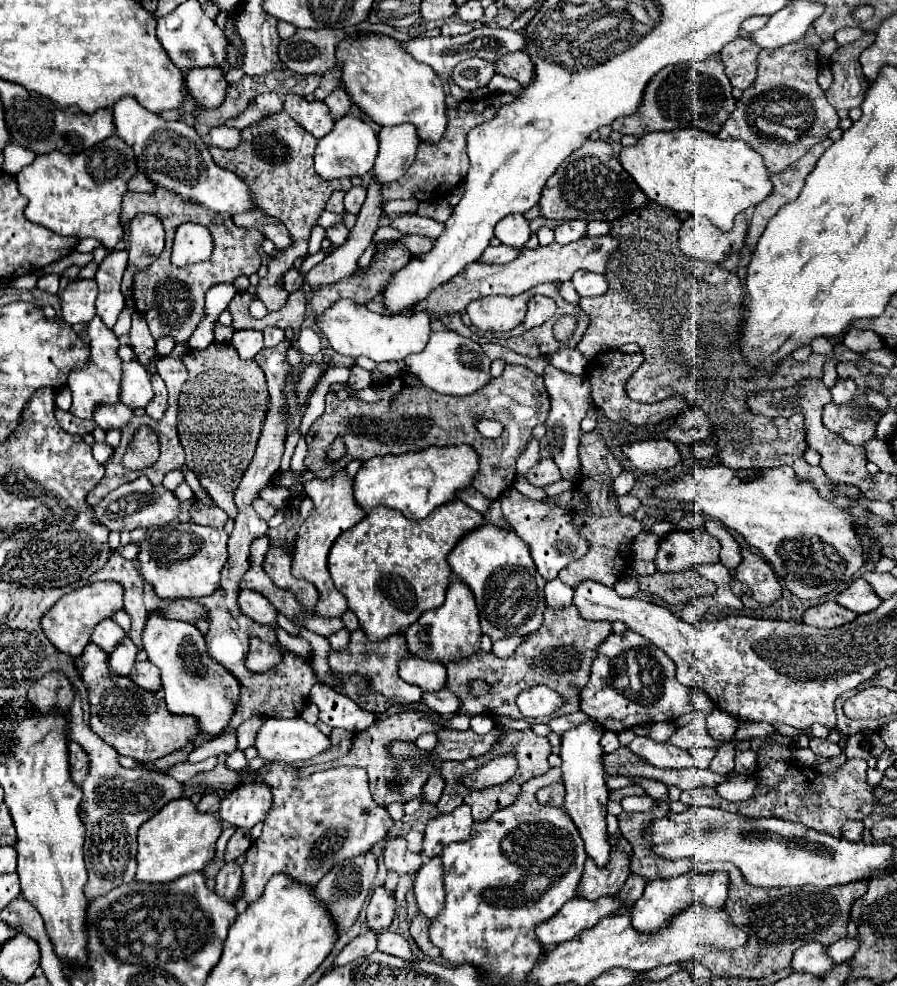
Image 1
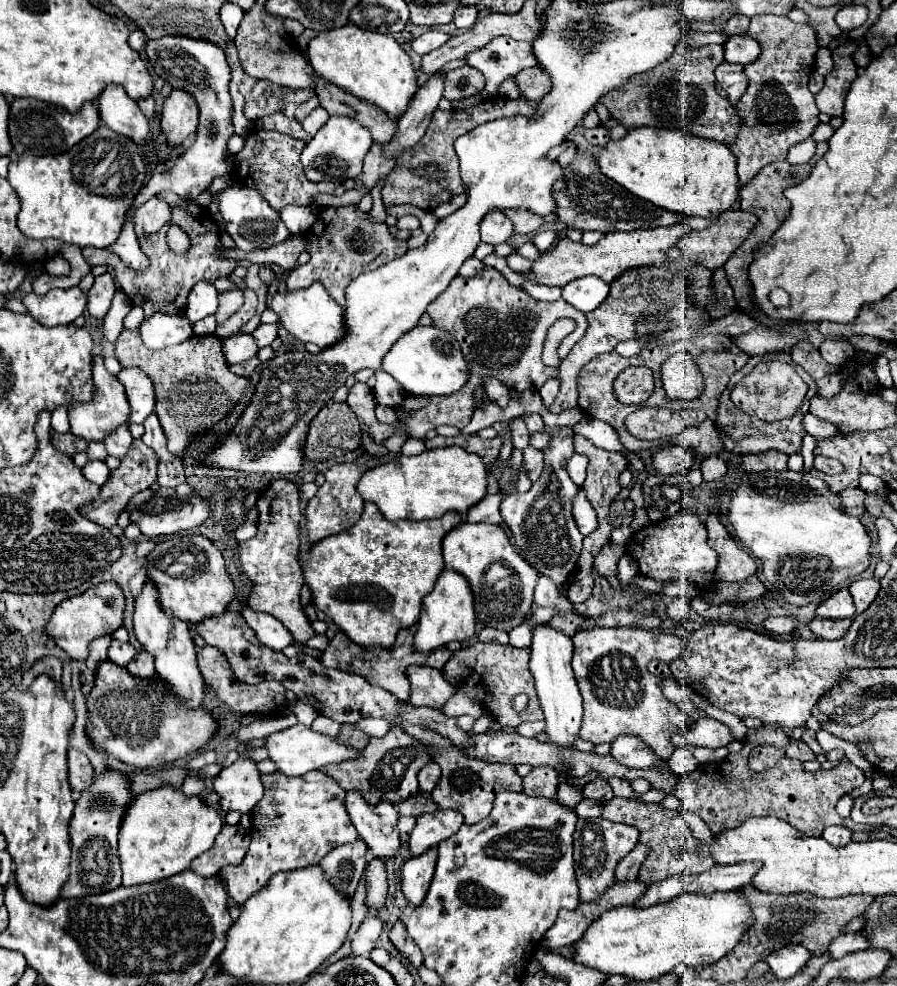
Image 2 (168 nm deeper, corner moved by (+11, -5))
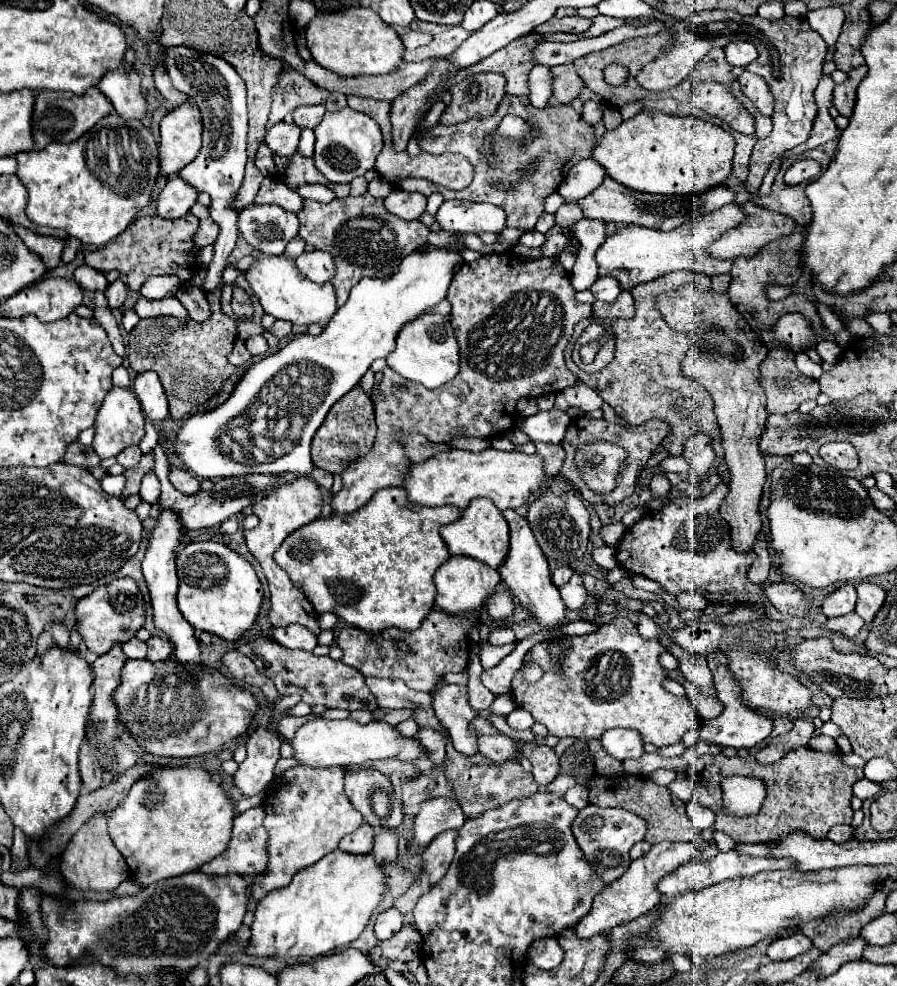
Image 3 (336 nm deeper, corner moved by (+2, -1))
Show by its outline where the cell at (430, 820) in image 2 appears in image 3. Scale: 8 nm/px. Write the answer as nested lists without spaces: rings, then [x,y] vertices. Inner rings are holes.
[[[426,799],[420,805],[420,813],[414,817],[414,833],[420,845],[428,845],[440,831],[460,829],[466,817],[454,799]]]

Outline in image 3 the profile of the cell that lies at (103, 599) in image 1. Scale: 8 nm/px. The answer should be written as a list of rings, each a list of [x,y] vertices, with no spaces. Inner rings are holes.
[[[114,579],[110,585],[98,587],[94,593],[84,597],[80,605],[76,605],[78,631],[88,645],[88,649],[96,655],[104,655],[112,649],[114,643],[130,641],[136,631],[144,625],[146,619],[146,603],[134,579]]]

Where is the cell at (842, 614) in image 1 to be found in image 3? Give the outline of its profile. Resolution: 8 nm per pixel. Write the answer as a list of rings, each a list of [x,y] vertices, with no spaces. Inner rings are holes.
[[[848,613],[844,617],[834,617],[834,619],[828,619],[826,621],[826,627],[830,631],[836,631],[836,633],[842,633],[846,637],[856,637],[858,631],[864,627],[864,621],[860,621],[860,615],[856,613]]]

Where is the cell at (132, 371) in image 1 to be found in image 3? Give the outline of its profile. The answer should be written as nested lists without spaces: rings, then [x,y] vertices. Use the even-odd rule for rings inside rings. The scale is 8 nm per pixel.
[[[148,371],[136,377],[134,389],[138,395],[138,401],[150,421],[162,421],[168,417],[168,399],[164,395],[164,389],[156,377],[156,373]]]

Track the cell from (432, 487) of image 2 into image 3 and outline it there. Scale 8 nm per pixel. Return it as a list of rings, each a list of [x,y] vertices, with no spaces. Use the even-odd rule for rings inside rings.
[[[492,447],[482,453],[452,449],[448,453],[440,453],[440,457],[432,457],[424,461],[424,465],[412,465],[410,477],[404,483],[408,491],[408,499],[416,505],[424,507],[440,507],[454,505],[458,509],[466,509],[470,499],[488,497],[494,505],[504,509],[518,509],[532,501],[532,495],[546,485],[548,475],[544,473],[544,459],[540,455],[526,455],[522,451],[496,451]]]

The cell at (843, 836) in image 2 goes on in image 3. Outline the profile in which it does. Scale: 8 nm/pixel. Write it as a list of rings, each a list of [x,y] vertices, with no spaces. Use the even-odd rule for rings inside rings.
[[[836,825],[828,831],[828,839],[834,843],[844,843],[852,837],[852,827],[850,825]]]

